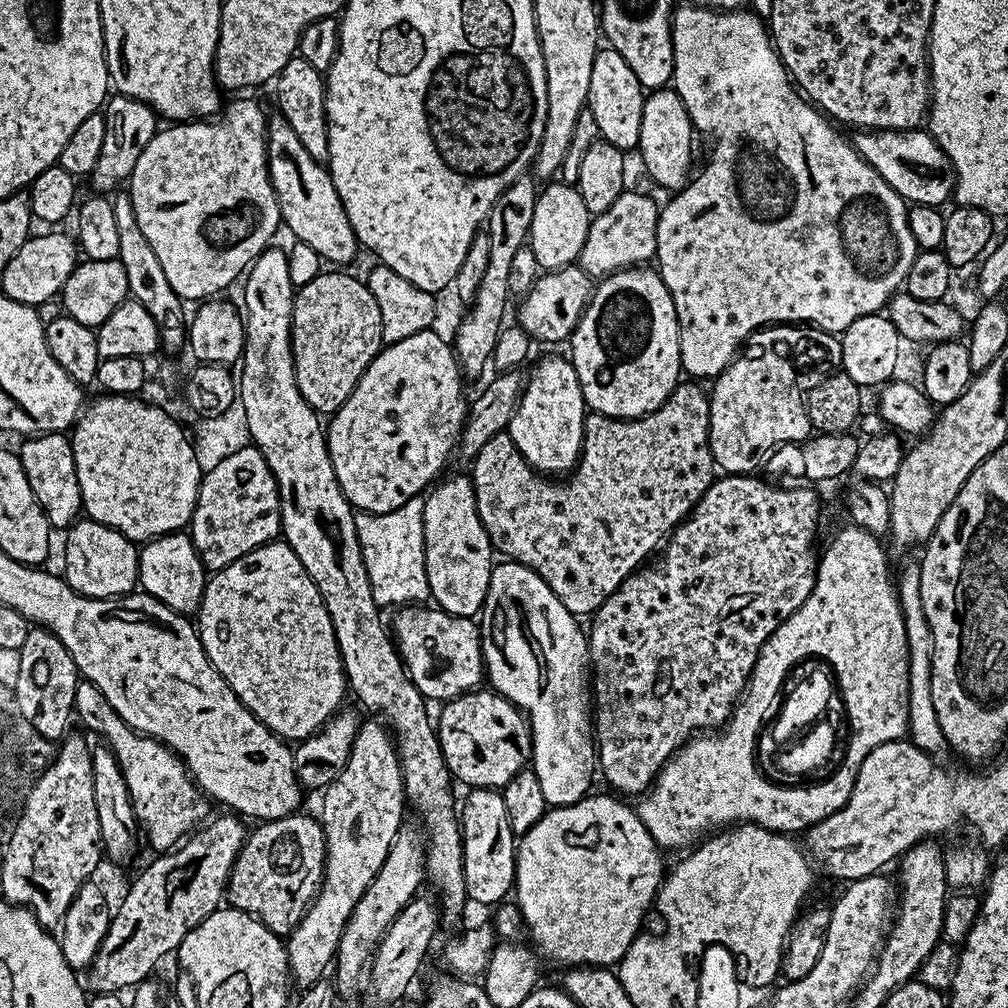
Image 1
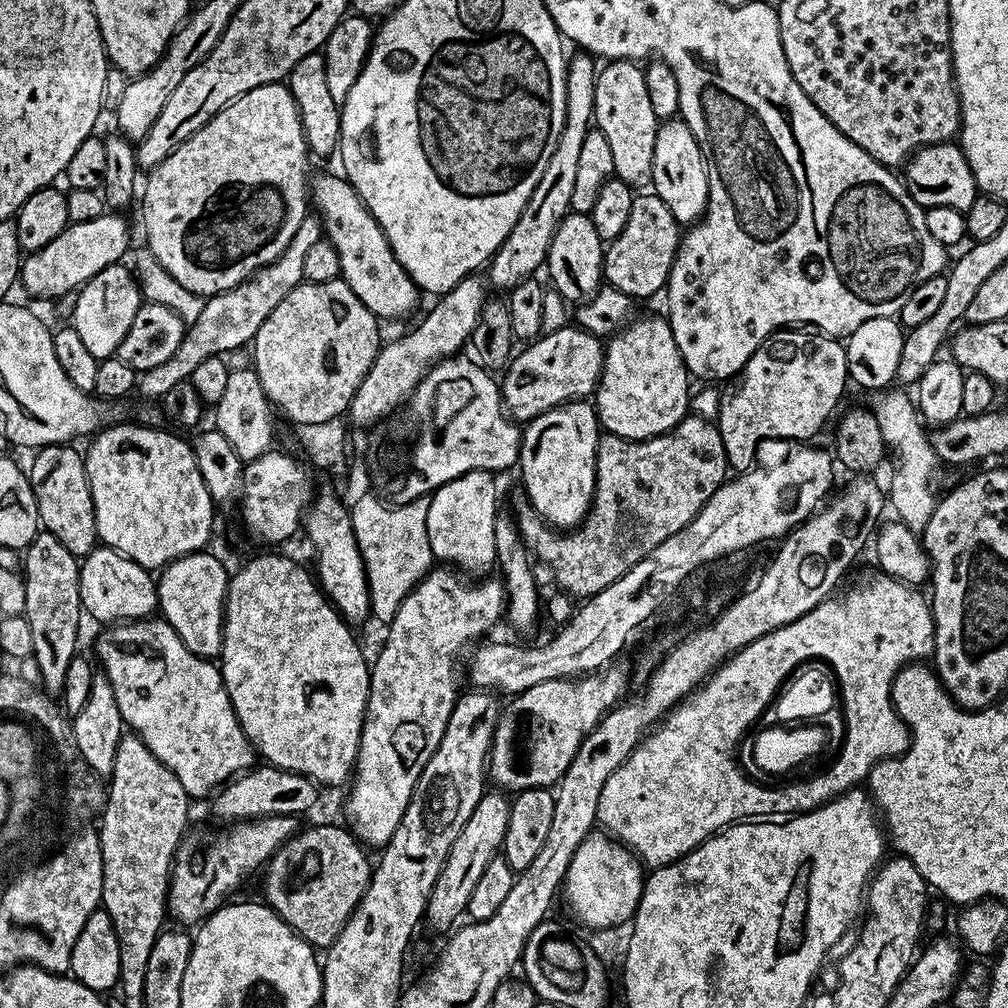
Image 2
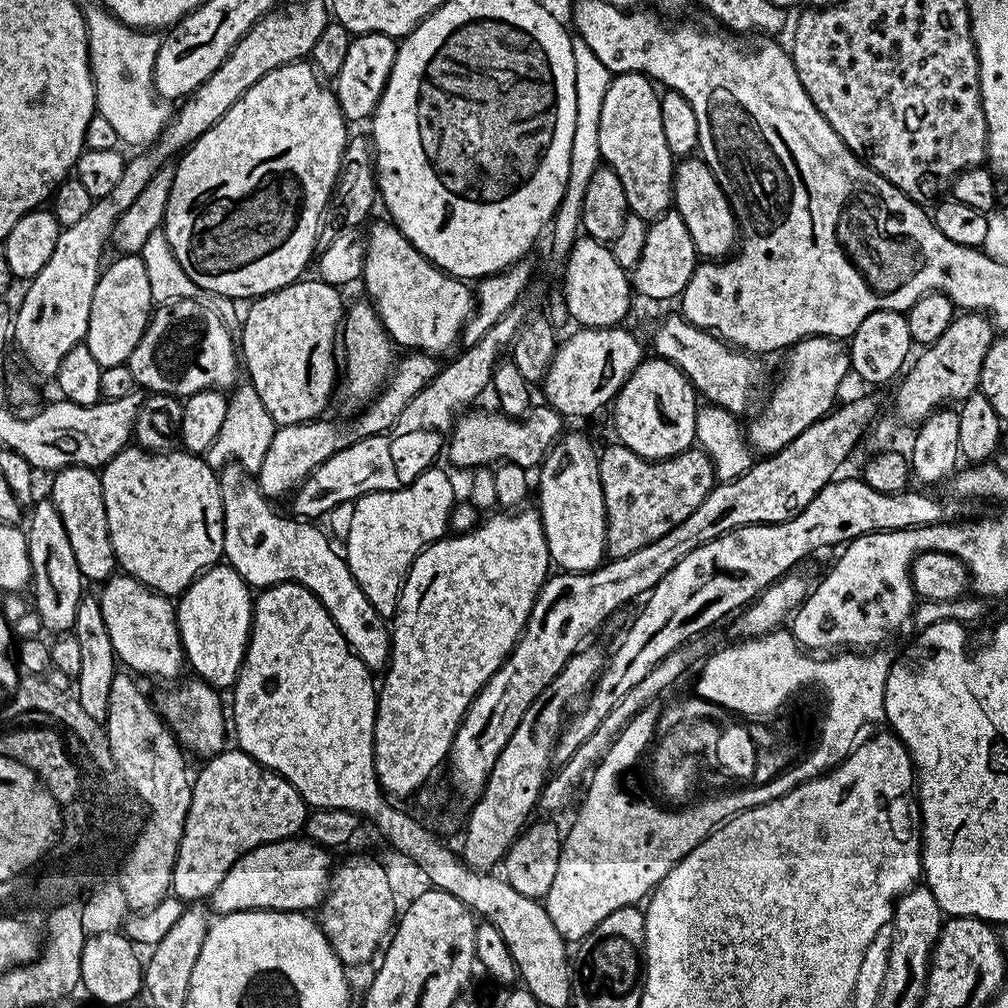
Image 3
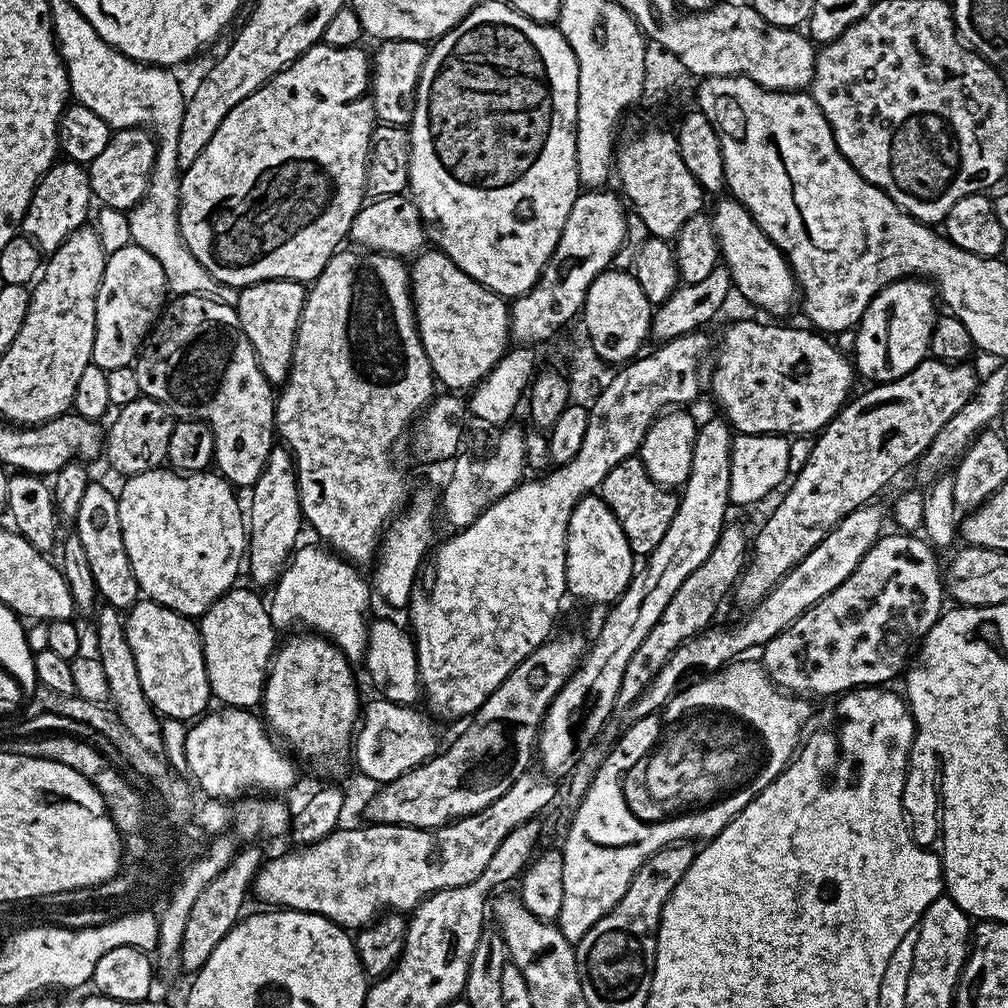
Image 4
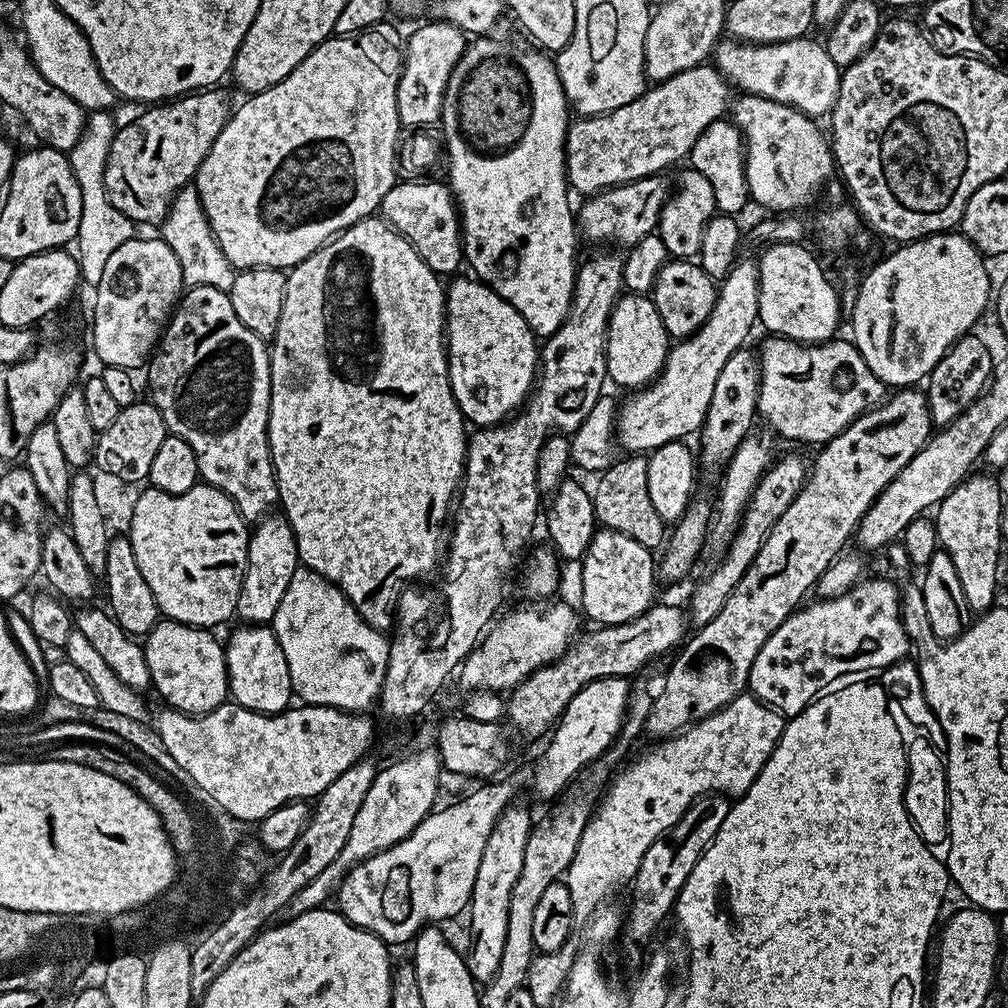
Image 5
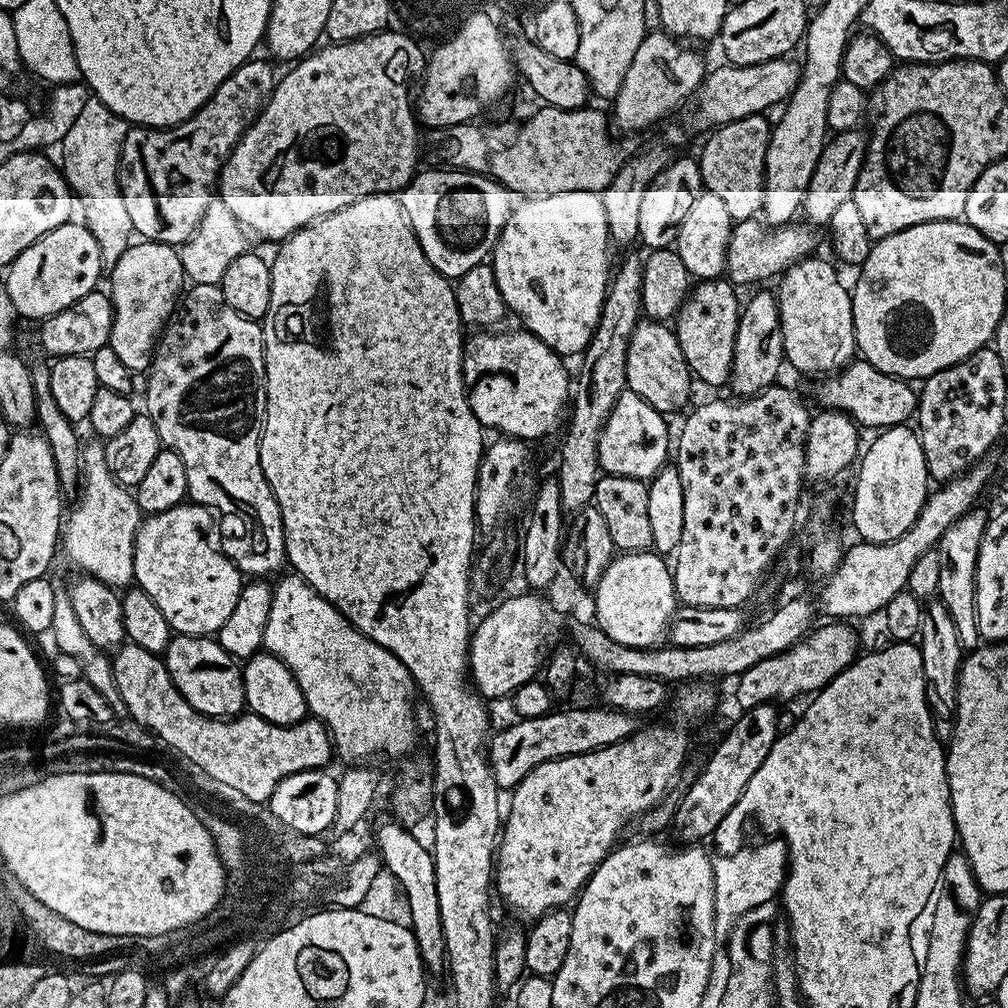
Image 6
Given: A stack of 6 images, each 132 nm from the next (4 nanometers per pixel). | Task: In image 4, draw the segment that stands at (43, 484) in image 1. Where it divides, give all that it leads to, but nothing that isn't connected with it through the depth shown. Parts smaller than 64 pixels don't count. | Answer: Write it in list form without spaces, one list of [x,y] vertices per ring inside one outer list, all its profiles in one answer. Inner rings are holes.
[[[89,482],[86,492],[82,494],[82,500],[78,502],[78,510],[74,517],[74,535],[78,542],[82,542],[82,550],[86,550],[90,574],[94,574],[97,597],[112,608],[127,610],[141,599],[142,593],[122,542],[122,524],[118,522],[116,498],[117,493],[113,489],[111,492],[104,484]]]

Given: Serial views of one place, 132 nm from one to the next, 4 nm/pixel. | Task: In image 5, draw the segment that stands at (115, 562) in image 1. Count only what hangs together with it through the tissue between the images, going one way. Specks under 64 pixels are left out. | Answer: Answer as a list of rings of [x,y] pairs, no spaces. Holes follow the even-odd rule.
[[[161,618],[143,637],[142,647],[146,666],[150,670],[151,687],[156,688],[167,707],[175,708],[177,712],[203,716],[229,699],[224,644],[216,641],[216,634],[206,628]]]

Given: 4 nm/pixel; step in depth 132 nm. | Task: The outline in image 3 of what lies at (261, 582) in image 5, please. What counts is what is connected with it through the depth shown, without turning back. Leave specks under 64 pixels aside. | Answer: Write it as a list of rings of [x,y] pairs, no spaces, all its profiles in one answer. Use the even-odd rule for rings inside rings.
[[[415,350],[401,355],[392,369],[392,375],[388,377],[388,383],[365,407],[369,408],[357,418],[356,424],[320,424],[324,422],[314,419],[309,420],[307,424],[285,424],[277,427],[258,475],[260,489],[264,495],[269,498],[284,495],[287,497],[289,493],[299,488],[300,483],[322,461],[330,458],[338,450],[367,436],[388,432],[402,414],[402,410],[406,410],[408,403],[439,374],[442,364],[436,360],[439,359],[435,355]]]

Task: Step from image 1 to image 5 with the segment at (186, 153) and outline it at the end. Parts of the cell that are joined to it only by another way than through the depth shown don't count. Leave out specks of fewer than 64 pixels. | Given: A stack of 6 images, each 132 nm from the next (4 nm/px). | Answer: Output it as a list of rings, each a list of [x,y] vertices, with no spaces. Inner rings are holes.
[[[381,22],[375,28],[367,28],[355,36],[337,36],[321,42],[309,56],[282,82],[270,86],[261,92],[253,92],[247,97],[245,104],[235,105],[234,111],[229,115],[228,121],[222,126],[222,134],[214,138],[214,146],[206,154],[200,168],[194,177],[194,187],[200,195],[202,210],[208,219],[210,230],[232,267],[237,270],[245,268],[278,268],[291,270],[295,264],[300,264],[310,254],[314,254],[321,246],[327,244],[333,236],[345,232],[351,224],[357,224],[359,220],[369,219],[379,209],[387,191],[398,181],[398,165],[396,153],[398,141],[402,136],[402,125],[398,118],[398,104],[396,91],[400,81],[400,69],[404,67],[406,52],[402,47],[402,36],[388,25]]]

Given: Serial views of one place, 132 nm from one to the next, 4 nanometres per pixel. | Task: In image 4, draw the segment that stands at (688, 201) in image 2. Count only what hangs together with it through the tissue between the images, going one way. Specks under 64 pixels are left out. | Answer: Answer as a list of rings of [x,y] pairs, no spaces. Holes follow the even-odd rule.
[[[734,198],[720,200],[716,204],[716,209],[711,209],[712,229],[716,235],[716,245],[720,248],[720,260],[728,268],[732,275],[732,282],[735,291],[740,291],[750,303],[756,308],[761,308],[764,312],[769,312],[769,317],[784,318],[784,315],[792,308],[792,302],[796,299],[795,277],[792,275],[792,268],[788,265],[788,260],[780,253],[778,246],[774,246],[772,239],[763,232],[754,222],[754,218],[743,208]]]

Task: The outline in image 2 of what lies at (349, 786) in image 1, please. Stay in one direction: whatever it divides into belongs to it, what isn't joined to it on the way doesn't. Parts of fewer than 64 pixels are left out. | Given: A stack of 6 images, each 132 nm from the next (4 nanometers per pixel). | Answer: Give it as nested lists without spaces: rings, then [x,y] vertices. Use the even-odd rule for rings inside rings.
[[[433,567],[398,606],[397,613],[386,628],[388,637],[385,638],[376,661],[371,661],[368,705],[364,711],[358,758],[350,787],[347,789],[348,801],[344,804],[345,814],[352,819],[351,831],[365,846],[386,845],[390,842],[394,830],[398,830],[398,822],[402,822],[402,814],[406,814],[406,806],[414,794],[414,786],[426,762],[430,762],[430,754],[438,750],[438,742],[442,742],[442,734],[456,705],[456,679],[459,676],[461,679],[462,676],[460,655],[464,651],[467,653],[477,642],[483,641],[487,637],[484,635],[499,622],[500,616],[502,620],[505,615],[506,591],[505,585],[499,579],[481,579],[477,583],[481,584],[475,588],[474,585],[467,584],[472,582],[459,578],[464,579],[447,567]]]

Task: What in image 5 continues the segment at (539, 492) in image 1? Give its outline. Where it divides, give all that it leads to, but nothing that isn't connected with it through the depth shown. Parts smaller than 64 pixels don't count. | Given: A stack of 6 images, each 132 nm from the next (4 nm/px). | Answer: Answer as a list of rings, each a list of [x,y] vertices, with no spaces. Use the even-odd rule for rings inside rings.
[[[628,454],[623,458],[625,460],[617,459],[599,473],[597,480],[600,481],[591,493],[596,520],[605,528],[634,538],[634,542],[649,550],[659,549],[666,540],[666,521],[658,514],[658,510],[654,510],[654,502],[650,502],[648,461],[640,454]]]

